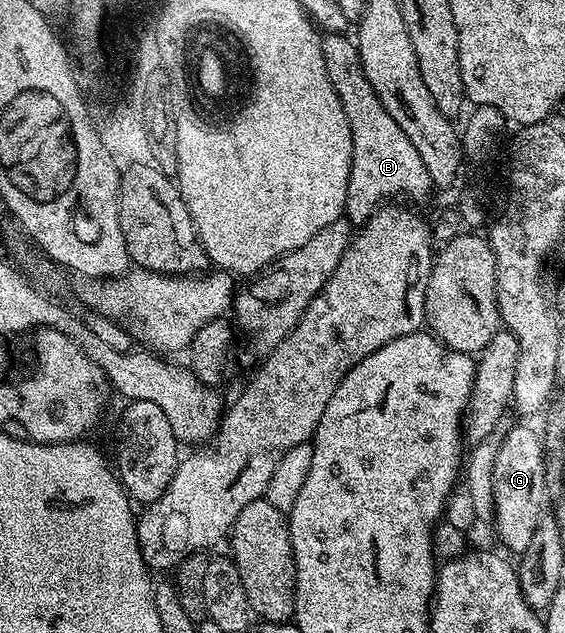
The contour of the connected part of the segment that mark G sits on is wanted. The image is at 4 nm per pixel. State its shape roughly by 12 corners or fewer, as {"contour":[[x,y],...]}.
{"contour":[[514,424],[496,452],[496,538],[520,556],[541,502],[540,444]]}

